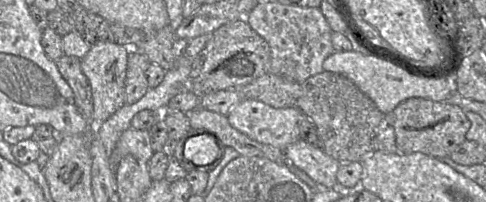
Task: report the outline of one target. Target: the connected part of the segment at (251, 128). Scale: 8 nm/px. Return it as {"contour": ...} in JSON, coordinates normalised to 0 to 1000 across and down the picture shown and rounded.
{"contour":[[[500,490],[469,554],[465,579],[479,634],[514,688],[584,748],[591,723],[615,688],[611,604],[617,564],[621,559],[609,525],[564,535],[531,495]]]}

